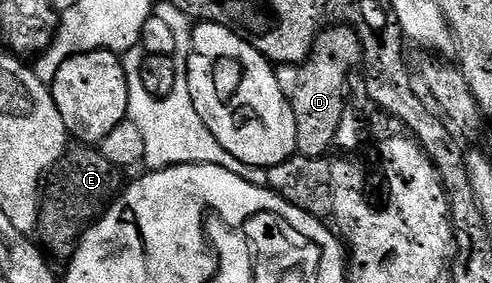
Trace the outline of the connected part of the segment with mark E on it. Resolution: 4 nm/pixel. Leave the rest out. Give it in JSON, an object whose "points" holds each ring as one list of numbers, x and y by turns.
{"points":[[76,145,64,152,43,184,35,230,35,234,40,235,39,246,53,260,71,260,85,231,111,207,120,194,120,175,121,168,110,165,110,161,106,161,106,157,102,157,95,146]]}

